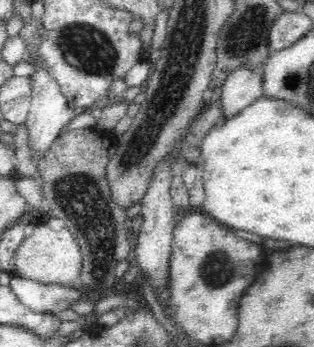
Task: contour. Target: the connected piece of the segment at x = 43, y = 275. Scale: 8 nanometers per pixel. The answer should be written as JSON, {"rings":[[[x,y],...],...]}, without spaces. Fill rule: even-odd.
{"rings":[[[45,222],[35,225],[28,237],[16,250],[16,274],[36,282],[61,282],[76,285],[82,271],[82,250],[73,233],[62,228],[54,231]]]}

